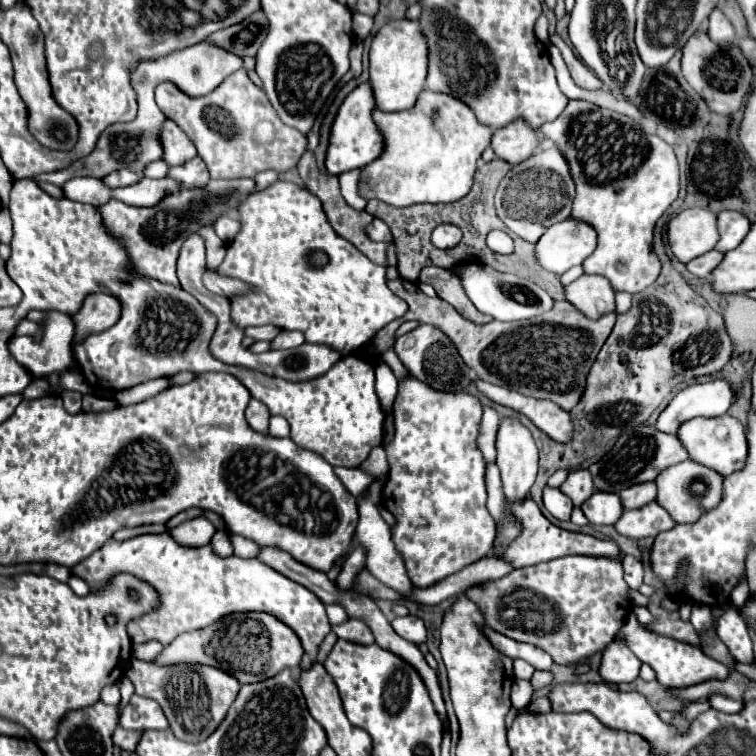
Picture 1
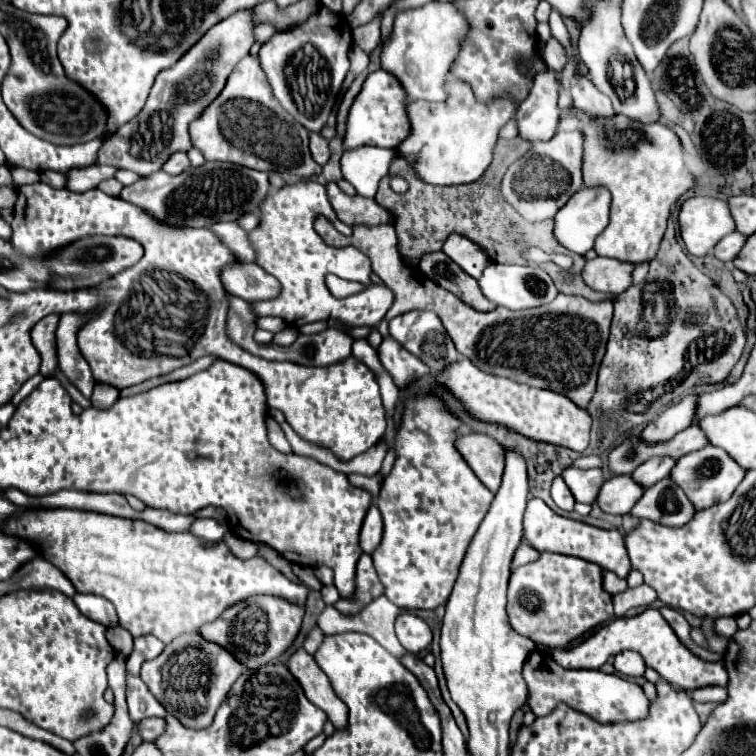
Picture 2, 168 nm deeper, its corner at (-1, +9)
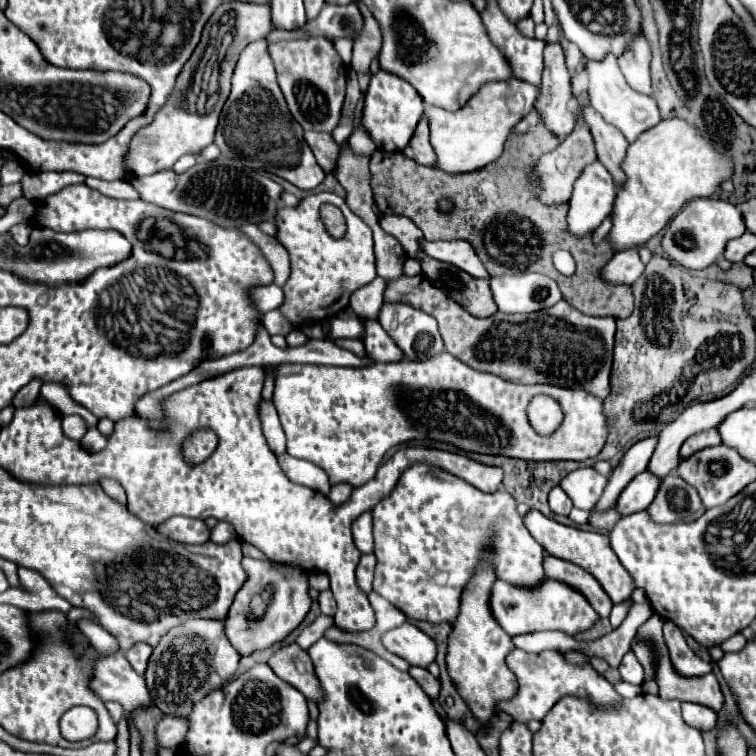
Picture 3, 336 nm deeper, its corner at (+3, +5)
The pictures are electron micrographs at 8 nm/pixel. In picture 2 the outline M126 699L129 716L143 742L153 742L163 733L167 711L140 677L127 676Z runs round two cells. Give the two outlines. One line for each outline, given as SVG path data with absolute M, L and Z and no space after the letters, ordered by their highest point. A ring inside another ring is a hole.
M127 676L126 699L129 716L134 724L144 718L165 718L167 711L152 695L140 677Z
M144 718L135 724L135 730L143 742L153 742L163 733L164 728L164 718Z

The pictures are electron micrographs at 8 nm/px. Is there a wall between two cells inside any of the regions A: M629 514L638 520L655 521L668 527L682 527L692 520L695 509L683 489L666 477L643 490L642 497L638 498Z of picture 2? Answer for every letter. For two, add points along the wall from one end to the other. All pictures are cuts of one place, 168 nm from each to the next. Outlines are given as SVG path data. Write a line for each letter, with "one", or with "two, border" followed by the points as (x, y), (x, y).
A: one

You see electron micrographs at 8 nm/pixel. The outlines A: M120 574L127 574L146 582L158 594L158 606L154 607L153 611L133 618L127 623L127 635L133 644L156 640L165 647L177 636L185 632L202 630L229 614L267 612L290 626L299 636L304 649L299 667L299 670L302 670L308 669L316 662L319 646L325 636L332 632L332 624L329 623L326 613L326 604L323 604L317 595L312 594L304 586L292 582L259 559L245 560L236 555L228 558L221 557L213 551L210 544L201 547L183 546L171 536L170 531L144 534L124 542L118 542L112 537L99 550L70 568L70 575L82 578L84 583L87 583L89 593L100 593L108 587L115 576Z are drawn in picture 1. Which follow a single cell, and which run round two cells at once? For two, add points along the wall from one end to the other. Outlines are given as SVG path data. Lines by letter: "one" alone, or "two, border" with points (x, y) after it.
A: one

